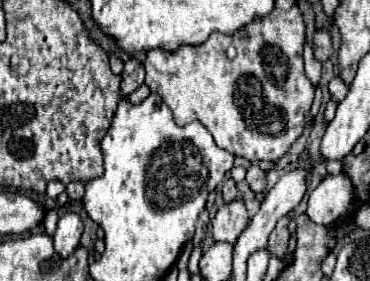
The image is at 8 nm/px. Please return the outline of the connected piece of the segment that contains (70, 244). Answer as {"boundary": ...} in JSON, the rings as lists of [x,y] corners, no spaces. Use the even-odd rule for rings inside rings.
{"boundary":[[[72,211],[64,213],[64,215],[58,219],[58,227],[56,227],[56,233],[54,233],[54,237],[52,237],[52,239],[54,239],[54,249],[56,249],[56,253],[62,255],[64,259],[70,257],[70,255],[78,249],[78,245],[80,245],[82,229],[84,229],[82,219],[80,219],[76,213],[72,213]]]}

